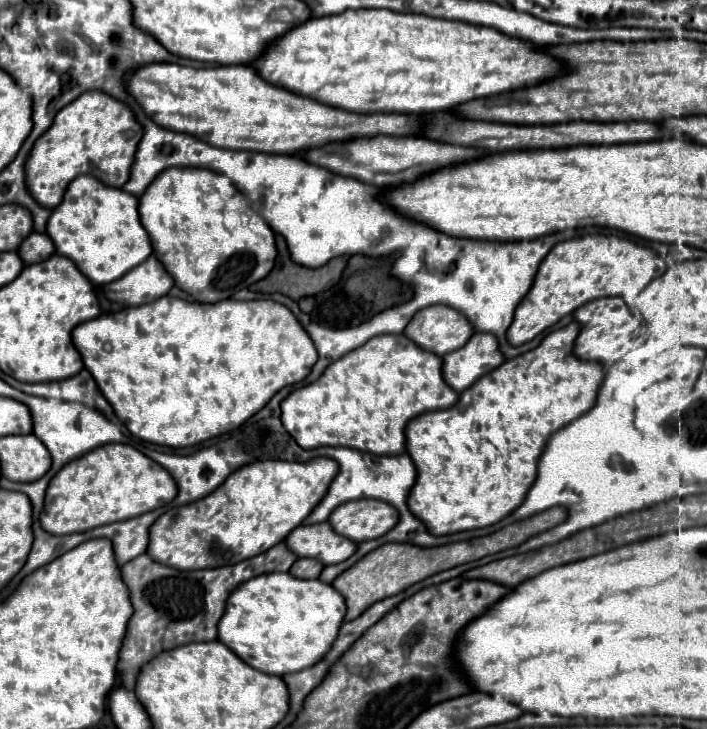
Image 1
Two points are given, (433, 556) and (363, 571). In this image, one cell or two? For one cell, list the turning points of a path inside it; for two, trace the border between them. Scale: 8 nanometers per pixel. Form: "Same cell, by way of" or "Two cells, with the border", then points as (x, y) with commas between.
Same cell, by way of (412, 569)

